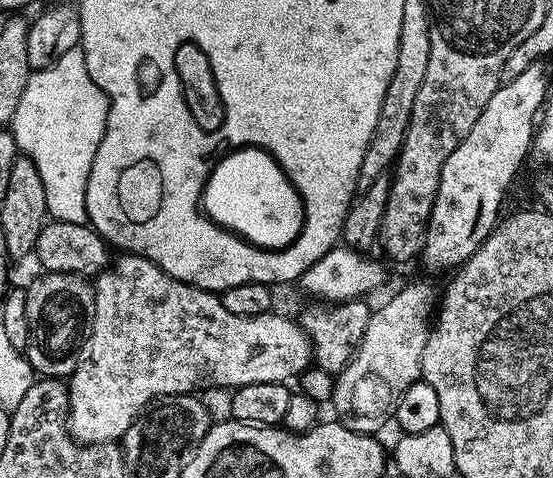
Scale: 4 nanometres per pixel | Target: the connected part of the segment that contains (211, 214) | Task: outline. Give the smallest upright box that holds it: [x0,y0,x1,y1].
[197,137,305,251]

